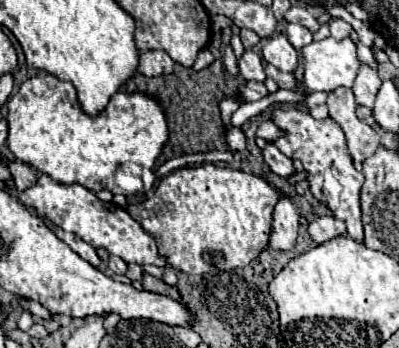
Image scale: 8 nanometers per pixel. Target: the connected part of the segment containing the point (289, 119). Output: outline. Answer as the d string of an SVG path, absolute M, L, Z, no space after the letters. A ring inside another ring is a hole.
M274 108L272 110L272 122L284 132L274 144L282 154L288 158L298 158L304 164L304 170L308 172L308 184L310 192L314 198L324 202L332 214L340 220L346 222L348 234L362 242L364 240L364 230L360 222L360 190L364 182L364 174L358 172L352 164L348 146L346 146L346 136L342 134L342 128L332 120L316 120L308 110L300 108ZM326 170L332 170L336 178L324 178Z

